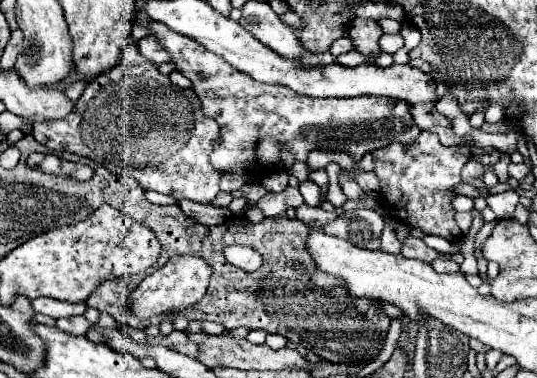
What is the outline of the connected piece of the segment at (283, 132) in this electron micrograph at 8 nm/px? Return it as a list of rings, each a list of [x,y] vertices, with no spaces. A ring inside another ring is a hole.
[[[150,21],[148,29],[170,53],[176,69],[192,81],[204,113],[218,121],[222,145],[212,151],[210,161],[222,173],[238,163],[244,163],[244,169],[264,175],[278,165],[280,145],[294,149],[296,159],[300,161],[304,161],[308,151],[316,149],[318,145],[328,145],[332,149],[342,149],[362,157],[368,151],[390,145],[390,141],[410,143],[420,133],[406,101],[370,95],[350,99],[306,97],[284,85],[254,81],[250,75],[234,69],[216,53],[210,53],[198,41],[174,33],[164,23]]]

